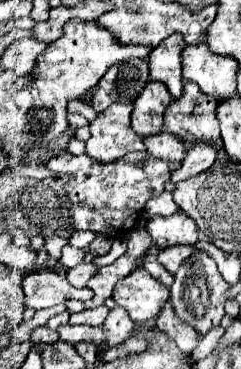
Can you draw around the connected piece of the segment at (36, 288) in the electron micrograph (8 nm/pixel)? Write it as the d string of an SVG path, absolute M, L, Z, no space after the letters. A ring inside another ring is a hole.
M51 270L25 276L23 286L25 286L25 306L33 310L49 308L69 298L77 298L83 302L93 298L91 288L75 288L65 278L61 278L57 272L51 272Z

